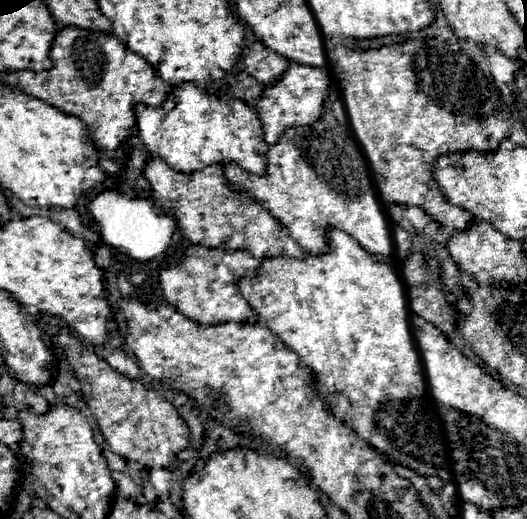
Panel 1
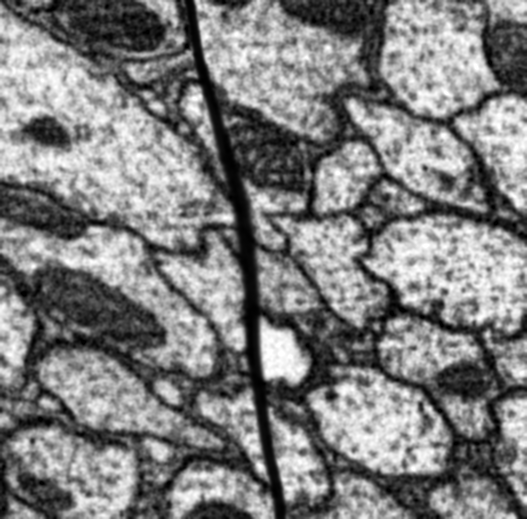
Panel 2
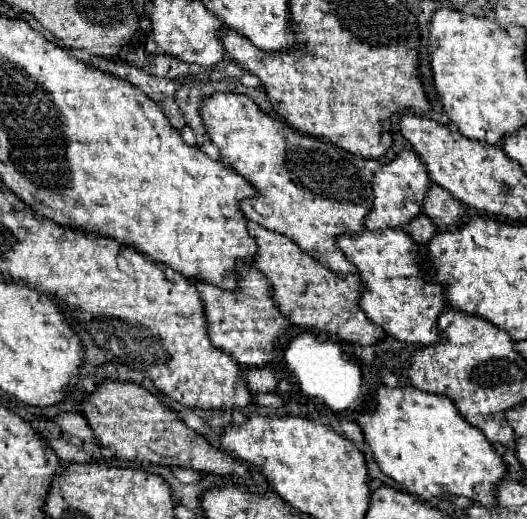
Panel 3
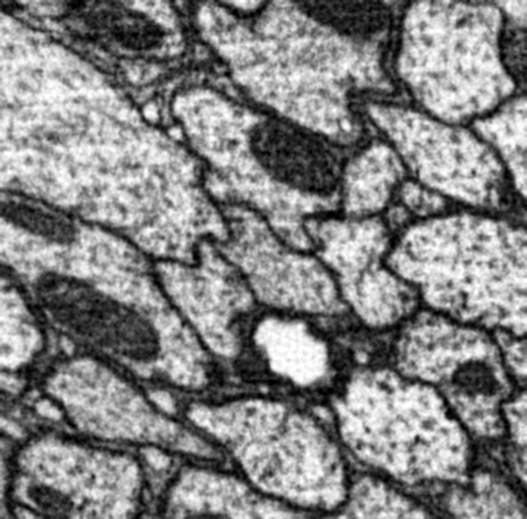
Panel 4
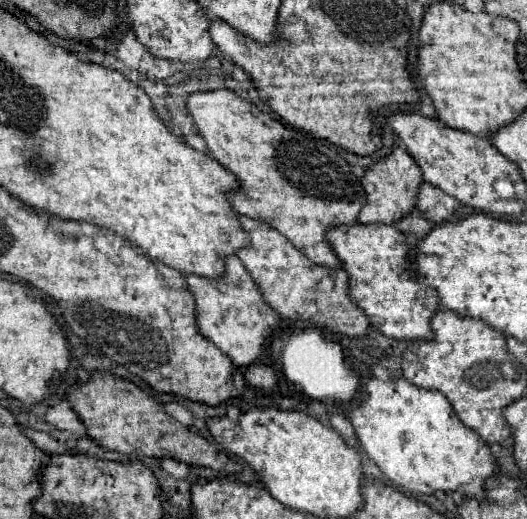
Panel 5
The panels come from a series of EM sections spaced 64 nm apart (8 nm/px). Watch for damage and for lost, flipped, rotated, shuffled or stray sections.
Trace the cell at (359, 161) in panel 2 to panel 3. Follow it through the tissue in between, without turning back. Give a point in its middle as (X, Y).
(399, 188)

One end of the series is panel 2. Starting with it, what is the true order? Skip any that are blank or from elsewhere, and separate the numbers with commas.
2, 4, 5, 3, 1

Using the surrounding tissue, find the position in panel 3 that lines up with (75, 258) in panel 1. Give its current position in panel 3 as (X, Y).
(321, 442)

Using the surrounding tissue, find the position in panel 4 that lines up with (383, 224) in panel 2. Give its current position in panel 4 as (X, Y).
(399, 221)

